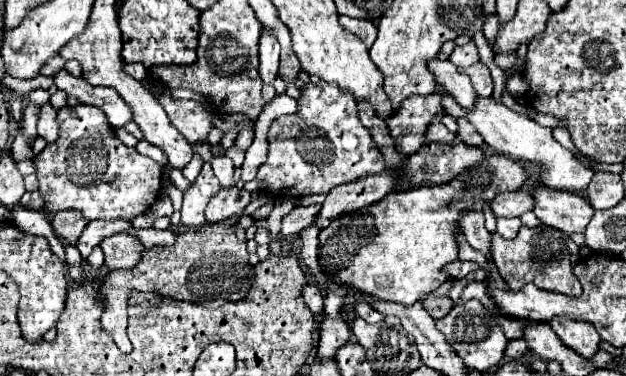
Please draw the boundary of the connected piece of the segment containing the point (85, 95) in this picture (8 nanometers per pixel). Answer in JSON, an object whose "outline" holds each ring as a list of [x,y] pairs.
{"outline":[[[61,70],[53,80],[59,90],[65,90],[69,96],[75,96],[79,102],[101,108],[107,114],[107,120],[111,122],[113,128],[123,128],[125,124],[133,122],[133,114],[129,106],[111,88],[89,86],[83,78],[75,78],[65,70]]]}

